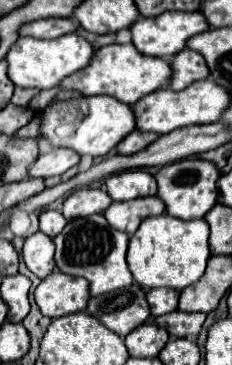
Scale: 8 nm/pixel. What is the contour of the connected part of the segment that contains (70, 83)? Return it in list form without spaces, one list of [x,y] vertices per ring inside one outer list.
[[[116,43],[116,45],[106,45],[106,47],[98,49],[94,53],[92,63],[86,69],[64,79],[60,87],[76,89],[86,97],[88,95],[110,95],[122,103],[134,105],[144,95],[168,85],[170,77],[172,77],[172,67],[168,61],[164,61],[160,57],[142,55],[132,43],[130,45],[118,45]]]

